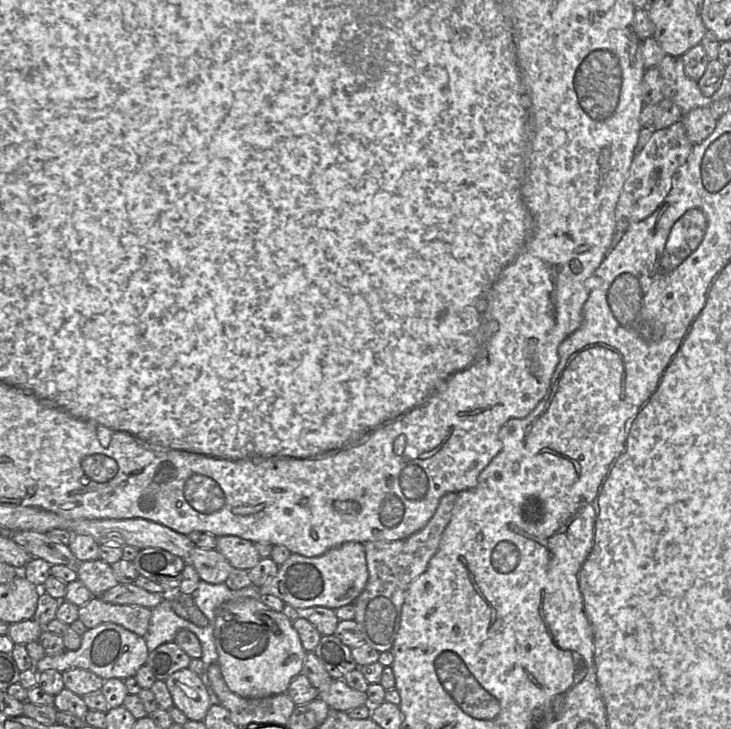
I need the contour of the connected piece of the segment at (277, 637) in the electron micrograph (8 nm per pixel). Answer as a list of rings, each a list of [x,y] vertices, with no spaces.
[[[260,599],[223,603],[218,607],[214,627],[217,662],[229,690],[244,698],[264,698],[286,693],[292,679],[302,672],[306,651],[292,622],[282,613],[266,606]]]

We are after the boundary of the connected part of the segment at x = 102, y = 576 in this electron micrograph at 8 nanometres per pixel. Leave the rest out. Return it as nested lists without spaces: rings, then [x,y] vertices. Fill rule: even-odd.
[[[101,559],[81,562],[76,572],[93,597],[118,585],[111,565]]]

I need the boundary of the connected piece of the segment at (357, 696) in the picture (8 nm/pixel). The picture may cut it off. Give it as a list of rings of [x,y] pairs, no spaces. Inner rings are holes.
[[[343,679],[332,680],[327,690],[319,691],[319,699],[330,709],[349,711],[362,705],[369,705],[366,692],[349,687]]]

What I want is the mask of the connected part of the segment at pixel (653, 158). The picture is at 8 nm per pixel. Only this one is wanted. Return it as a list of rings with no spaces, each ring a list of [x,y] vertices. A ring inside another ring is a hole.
[[[682,121],[651,135],[641,151],[635,154],[619,196],[615,209],[616,232],[622,232],[623,236],[632,224],[646,219],[658,209],[671,190],[673,175],[686,162],[692,147]]]

